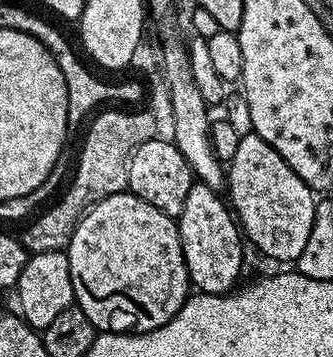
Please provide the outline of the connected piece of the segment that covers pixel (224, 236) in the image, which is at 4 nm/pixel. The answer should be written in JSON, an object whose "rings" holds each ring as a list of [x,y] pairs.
{"rings":[[[195,182],[176,222],[192,287],[201,292],[225,294],[236,285],[233,283],[241,272],[243,236],[230,205],[217,196],[220,196],[218,189]]]}

